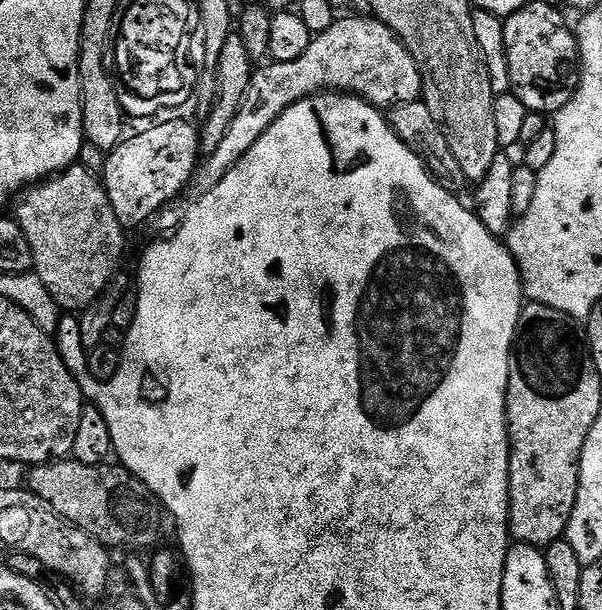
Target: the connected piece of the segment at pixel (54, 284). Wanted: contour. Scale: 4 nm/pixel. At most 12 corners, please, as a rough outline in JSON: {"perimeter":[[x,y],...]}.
{"perimeter":[[75,163],[17,198],[59,310],[107,292],[126,249],[105,184]]}

